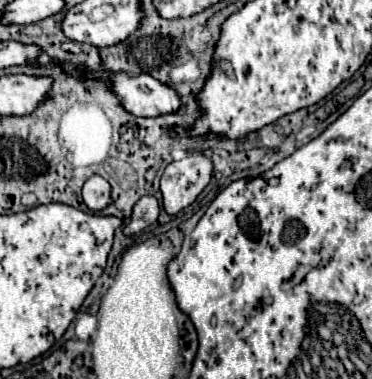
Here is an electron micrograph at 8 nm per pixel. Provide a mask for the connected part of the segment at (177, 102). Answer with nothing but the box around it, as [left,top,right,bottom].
[88,74,182,118]

